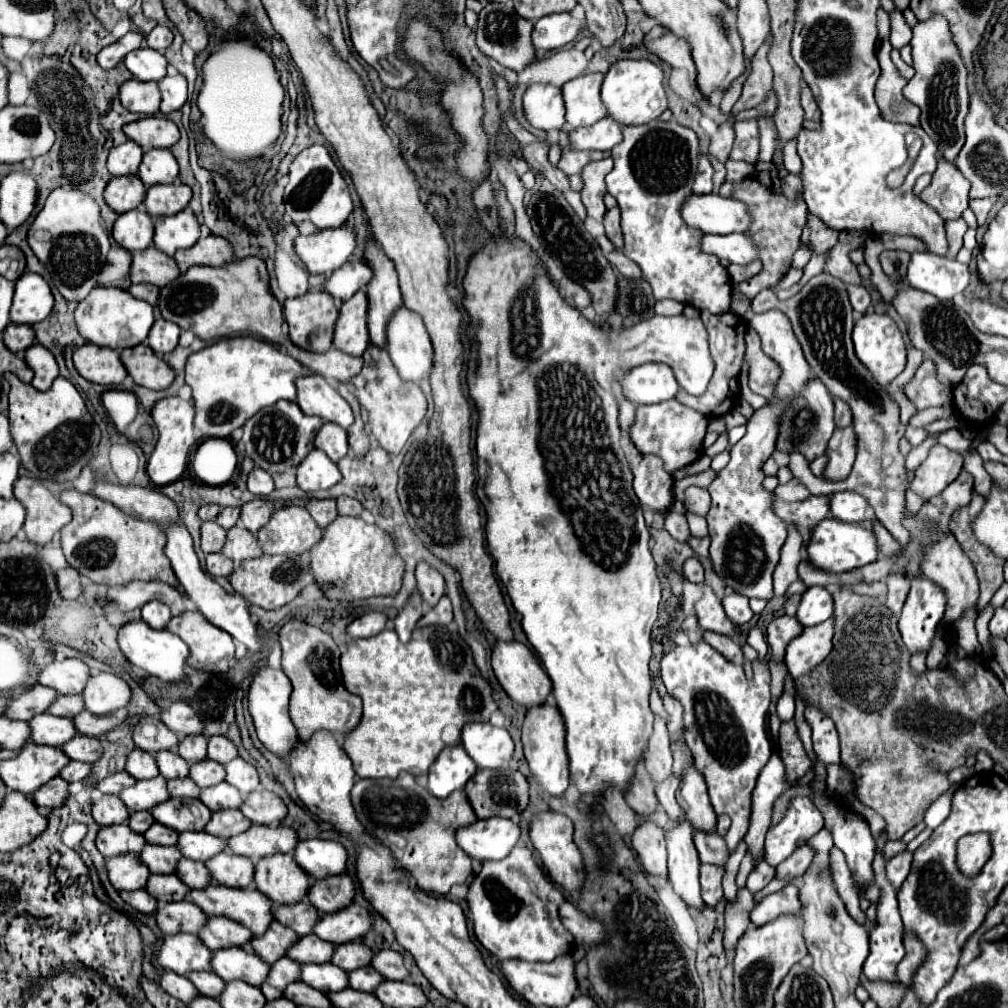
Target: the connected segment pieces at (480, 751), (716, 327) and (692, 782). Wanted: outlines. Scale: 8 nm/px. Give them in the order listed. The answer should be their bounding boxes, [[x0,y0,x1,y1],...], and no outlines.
[[462,723,514,769],[676,311,746,417],[676,765,716,831]]

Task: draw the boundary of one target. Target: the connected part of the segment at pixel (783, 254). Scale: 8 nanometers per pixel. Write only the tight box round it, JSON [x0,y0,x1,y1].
[720,177,808,301]

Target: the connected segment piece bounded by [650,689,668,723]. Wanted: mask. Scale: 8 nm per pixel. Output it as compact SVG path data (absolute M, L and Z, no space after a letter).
M654 689L652 695L650 695L650 709L652 709L652 713L654 713L656 717L660 717L660 719L664 719L664 721L668 723L668 713L666 713L666 709L664 709L664 705L662 705L662 699L660 699L660 695L658 695L656 689Z

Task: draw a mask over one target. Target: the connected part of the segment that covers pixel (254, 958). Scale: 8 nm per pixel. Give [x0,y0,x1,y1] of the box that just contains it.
[210,947,270,987]

